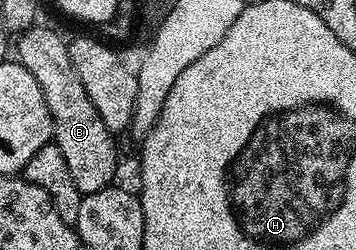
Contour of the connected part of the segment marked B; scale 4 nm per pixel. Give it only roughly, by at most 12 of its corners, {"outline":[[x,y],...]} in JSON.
{"outline":[[22,31],[17,61],[51,113],[82,195],[116,181],[116,135],[77,80],[65,38]]}

